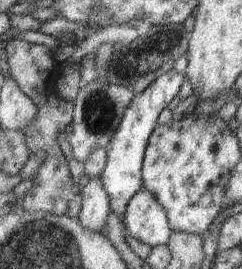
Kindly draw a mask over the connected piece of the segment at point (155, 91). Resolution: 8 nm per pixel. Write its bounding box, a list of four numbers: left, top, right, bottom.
[100,69,184,217]

